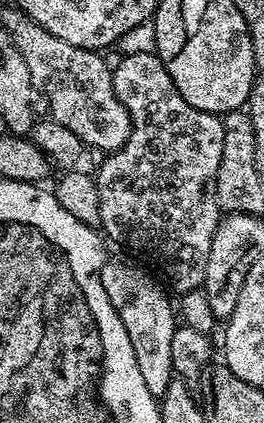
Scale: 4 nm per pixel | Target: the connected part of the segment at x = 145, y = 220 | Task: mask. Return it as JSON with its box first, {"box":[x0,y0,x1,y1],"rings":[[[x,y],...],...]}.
{"box":[96,52,224,295],"rings":[[[157,52],[153,53],[127,53],[121,58],[123,61],[119,65],[113,66],[114,90],[120,99],[120,103],[124,103],[124,107],[130,116],[130,137],[124,143],[124,147],[119,149],[117,153],[103,156],[101,159],[102,166],[96,172],[96,180],[98,182],[98,190],[100,191],[100,219],[102,220],[101,228],[106,229],[105,236],[112,240],[118,241],[121,237],[126,237],[129,233],[151,233],[154,237],[166,241],[166,249],[146,249],[142,253],[142,257],[146,261],[151,261],[164,276],[170,280],[169,288],[175,289],[175,294],[181,295],[192,291],[193,289],[202,289],[205,283],[205,267],[208,265],[208,255],[212,248],[212,239],[216,235],[218,223],[220,220],[220,210],[218,200],[216,199],[216,171],[220,167],[220,155],[224,151],[224,127],[222,126],[222,117],[216,113],[208,111],[200,111],[190,106],[184,99],[184,95],[180,95],[180,91],[176,87],[176,83],[172,83],[172,79],[168,75],[168,71],[164,67],[164,63],[159,59]]]}

